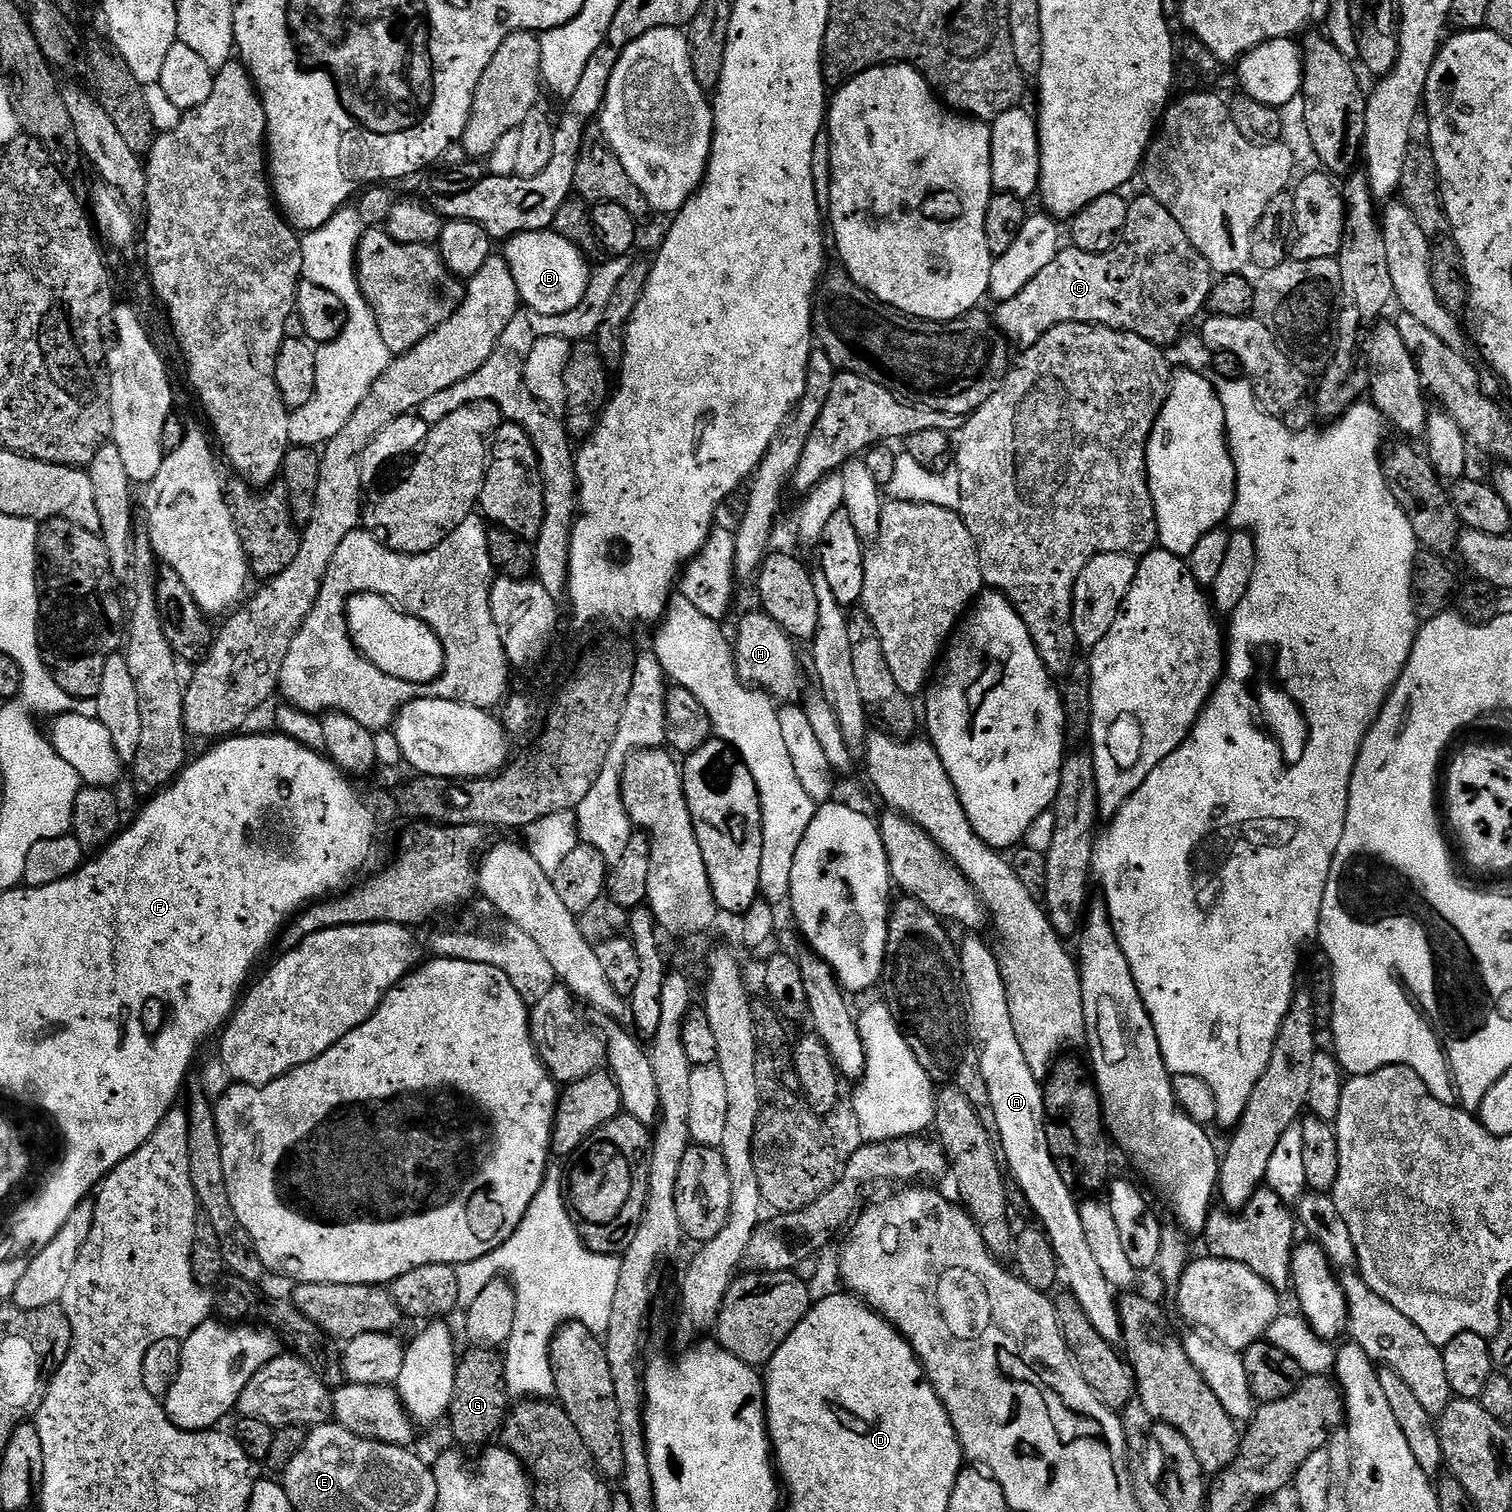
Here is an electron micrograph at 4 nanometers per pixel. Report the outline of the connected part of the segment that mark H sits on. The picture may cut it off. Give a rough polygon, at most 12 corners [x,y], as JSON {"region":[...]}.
{"region":[[763,610],[741,618],[736,675],[777,701],[804,684],[797,645]]}

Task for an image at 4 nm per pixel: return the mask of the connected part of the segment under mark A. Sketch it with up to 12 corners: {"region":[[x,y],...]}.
{"region":[[958,948],[998,1148],[1063,1283],[1119,1345],[1118,1296],[1051,1157],[997,953]]}

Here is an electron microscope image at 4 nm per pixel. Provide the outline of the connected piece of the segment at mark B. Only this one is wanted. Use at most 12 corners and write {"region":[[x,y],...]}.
{"region":[[554,230],[510,236],[504,261],[523,307],[584,301],[585,253]]}

